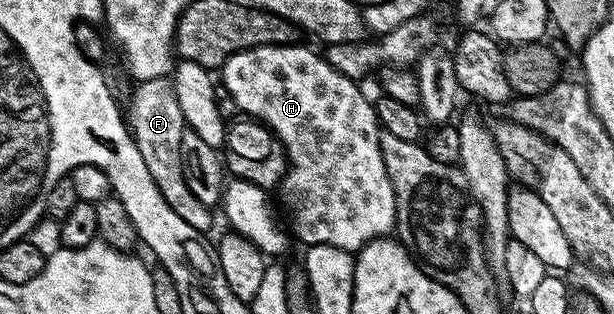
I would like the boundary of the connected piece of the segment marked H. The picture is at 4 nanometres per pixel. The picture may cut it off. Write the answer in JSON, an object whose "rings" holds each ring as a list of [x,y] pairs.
{"rings":[[[293,44],[291,46],[259,46],[258,48],[250,48],[249,50],[243,50],[242,52],[238,52],[234,56],[230,56],[224,62],[222,67],[222,75],[224,74],[224,78],[222,78],[222,84],[226,88],[230,88],[230,96],[234,96],[234,100],[236,101],[237,111],[243,112],[249,118],[255,118],[264,123],[265,126],[268,127],[269,130],[272,131],[273,134],[276,135],[277,138],[280,139],[280,142],[284,145],[284,150],[288,154],[288,170],[284,174],[284,180],[280,183],[278,187],[278,193],[284,197],[284,206],[288,209],[288,218],[292,221],[292,230],[291,233],[294,235],[296,233],[296,238],[300,242],[304,242],[303,245],[305,247],[309,246],[333,246],[334,248],[342,248],[343,250],[349,252],[359,252],[360,249],[365,246],[368,242],[373,242],[375,238],[382,238],[388,235],[391,235],[393,231],[396,229],[396,205],[394,204],[394,188],[390,184],[390,176],[386,172],[386,164],[382,160],[382,148],[380,147],[380,136],[382,133],[382,127],[379,122],[376,120],[376,108],[375,105],[370,101],[368,102],[368,98],[363,94],[362,91],[359,90],[357,83],[353,81],[351,78],[347,78],[346,76],[342,76],[342,72],[338,72],[334,68],[330,68],[330,64],[328,61],[324,59],[323,53],[317,52],[316,54],[312,50],[307,50],[304,47],[304,44]]]}

